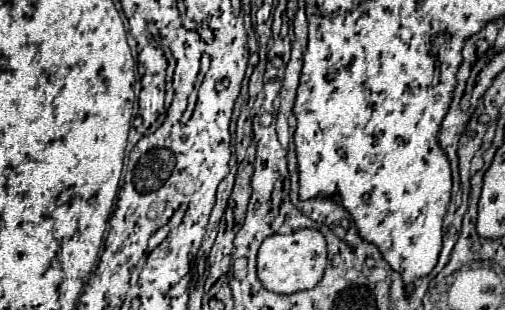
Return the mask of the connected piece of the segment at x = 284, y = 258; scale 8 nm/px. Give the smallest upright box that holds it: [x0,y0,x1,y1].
[257,229,327,293]

